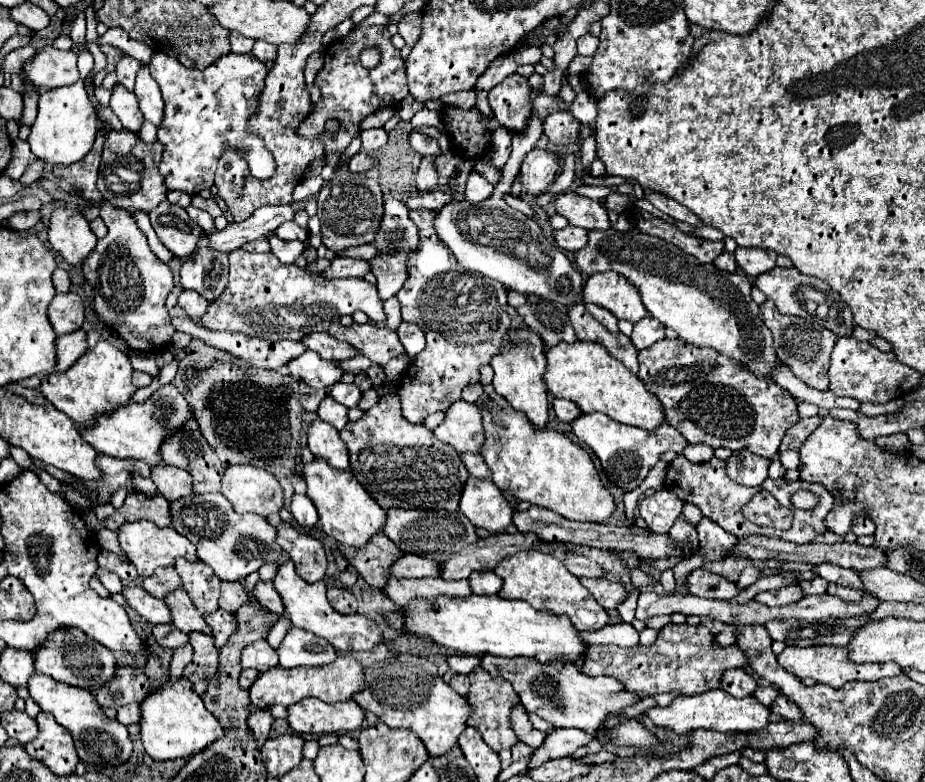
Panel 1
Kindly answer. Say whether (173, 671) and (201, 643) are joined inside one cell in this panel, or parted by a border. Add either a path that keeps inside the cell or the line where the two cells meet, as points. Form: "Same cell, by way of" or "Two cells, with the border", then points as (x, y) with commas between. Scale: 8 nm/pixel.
Two cells, with the border (183, 677), (184, 668), (192, 661), (193, 656), (192, 646), (190, 646), (189, 643)

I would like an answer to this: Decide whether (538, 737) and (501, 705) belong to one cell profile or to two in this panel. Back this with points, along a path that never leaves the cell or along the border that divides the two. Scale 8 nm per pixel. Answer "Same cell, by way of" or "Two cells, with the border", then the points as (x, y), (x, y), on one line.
Two cells, with the border (519, 741), (516, 738), (516, 734), (514, 734), (514, 730), (510, 728), (510, 714), (517, 705), (521, 705)

